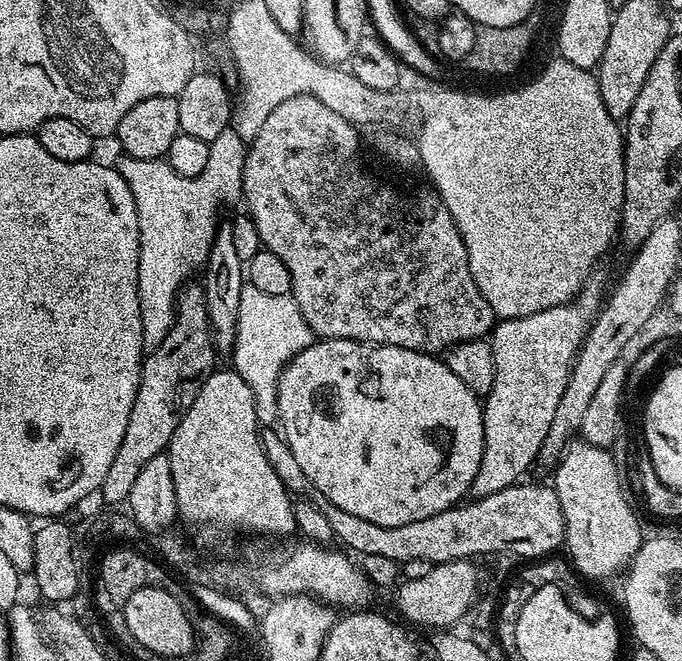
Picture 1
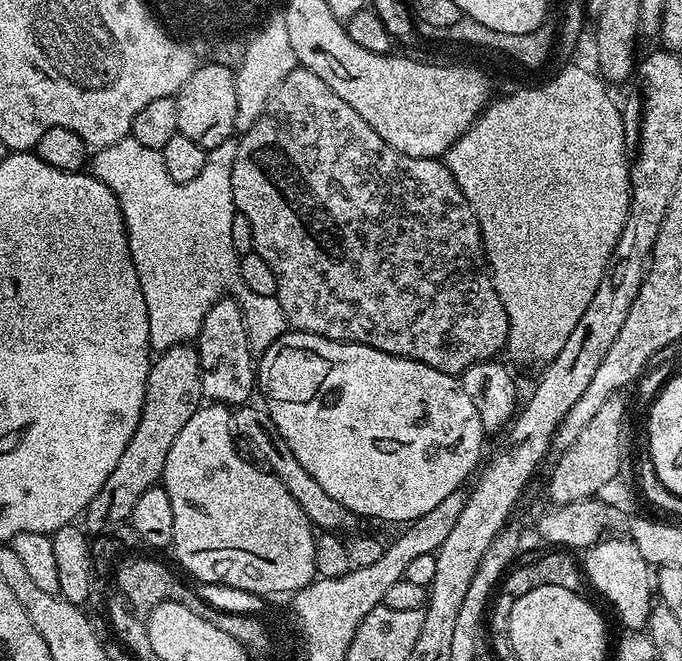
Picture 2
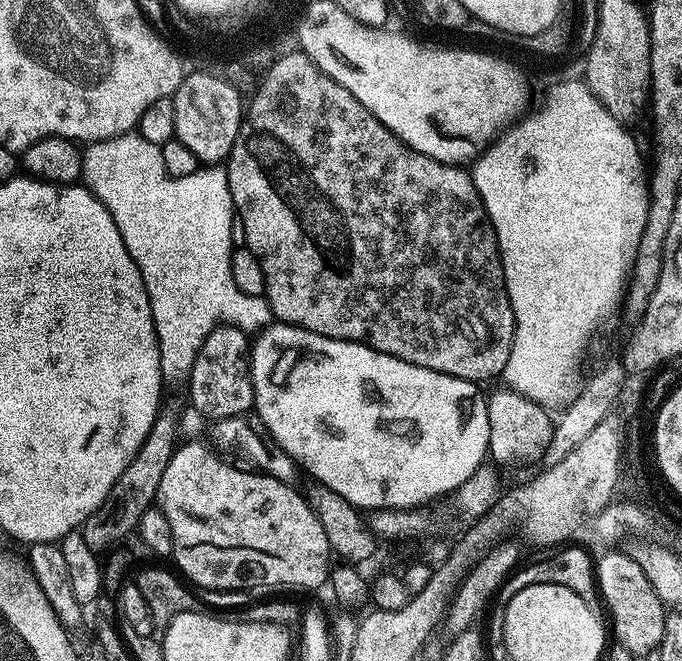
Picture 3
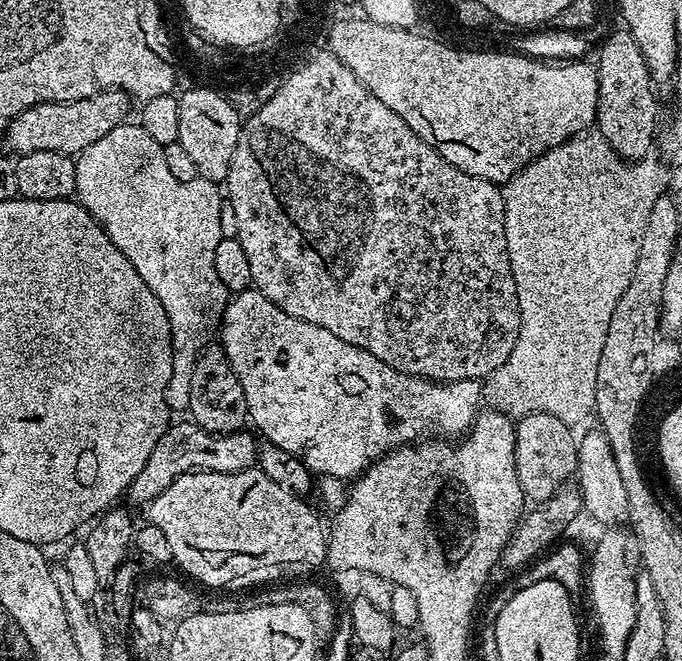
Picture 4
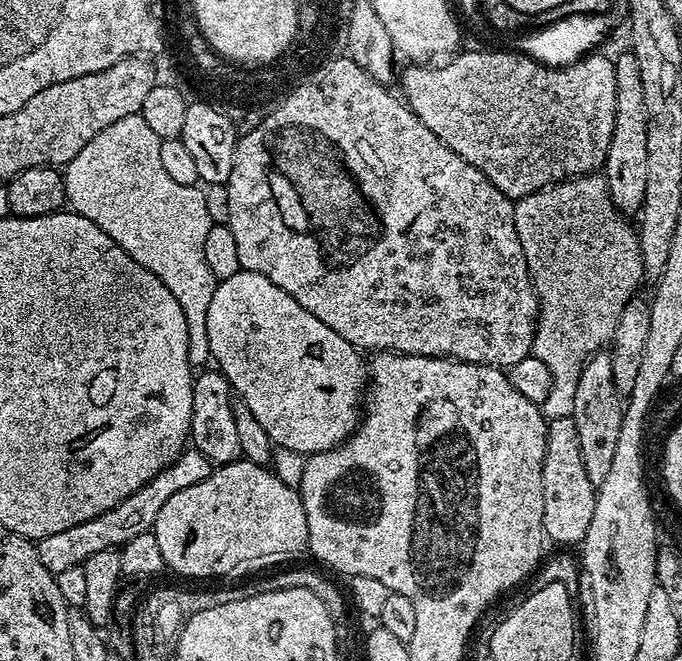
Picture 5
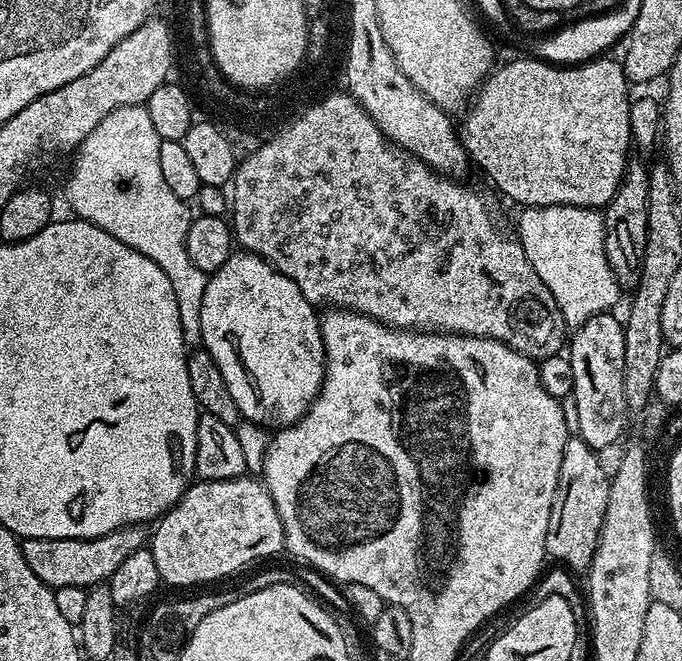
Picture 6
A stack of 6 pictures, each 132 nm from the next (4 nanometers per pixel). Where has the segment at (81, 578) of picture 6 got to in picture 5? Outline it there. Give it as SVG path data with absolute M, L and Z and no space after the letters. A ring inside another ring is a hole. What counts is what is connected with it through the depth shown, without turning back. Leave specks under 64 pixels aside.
M185 447L179 458L170 466L166 466L146 486L142 486L130 498L118 502L110 510L106 510L98 518L90 518L78 526L70 526L70 530L62 530L58 534L50 534L42 538L37 544L38 558L42 558L42 566L52 573L62 570L79 568L90 558L90 554L98 554L98 550L121 549L130 538L138 538L138 534L146 534L156 527L158 510L166 506L170 494L178 494L178 490L186 490L186 486L194 486L202 478L212 473L214 465L198 449Z

